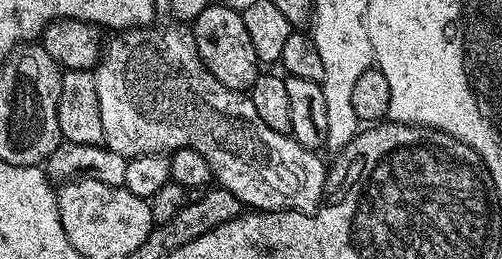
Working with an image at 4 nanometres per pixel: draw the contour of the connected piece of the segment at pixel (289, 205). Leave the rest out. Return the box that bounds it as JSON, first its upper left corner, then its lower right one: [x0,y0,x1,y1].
[94,23,328,212]

